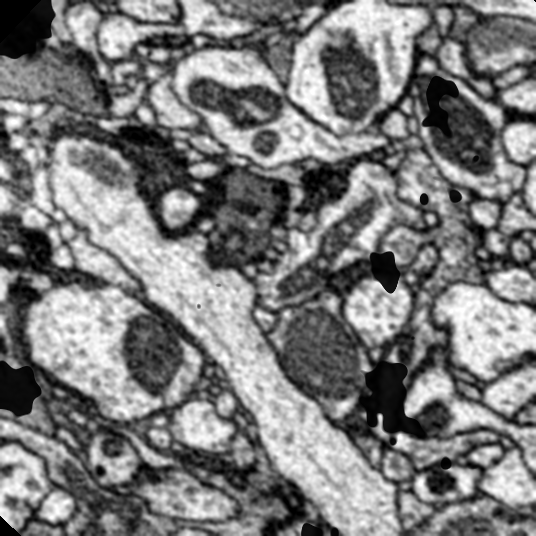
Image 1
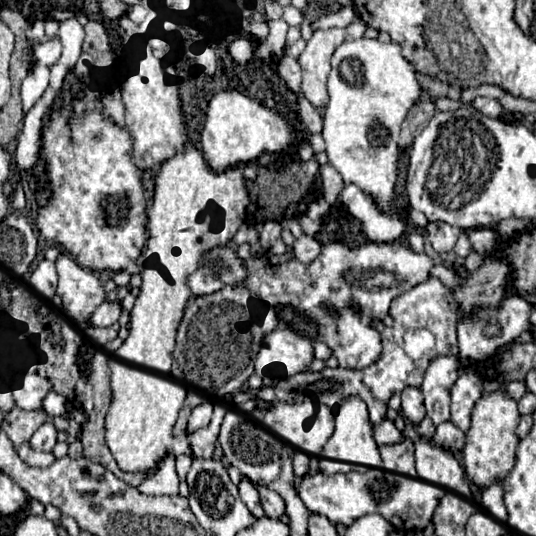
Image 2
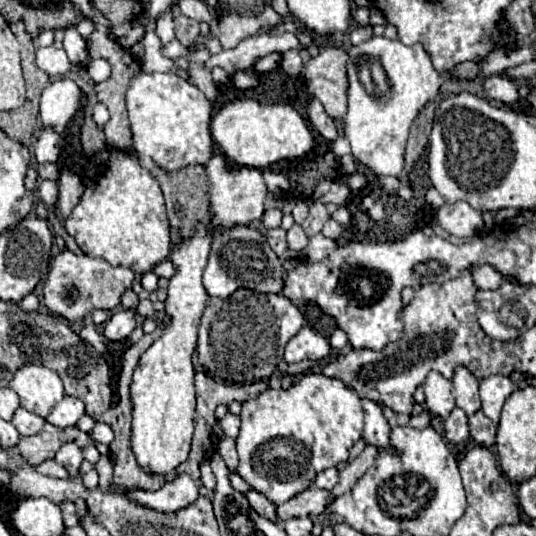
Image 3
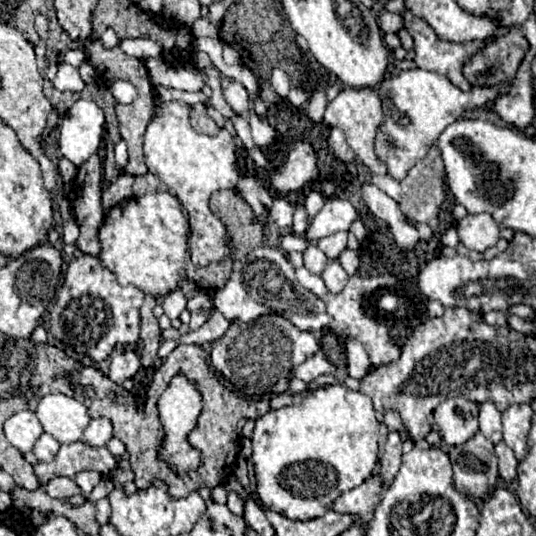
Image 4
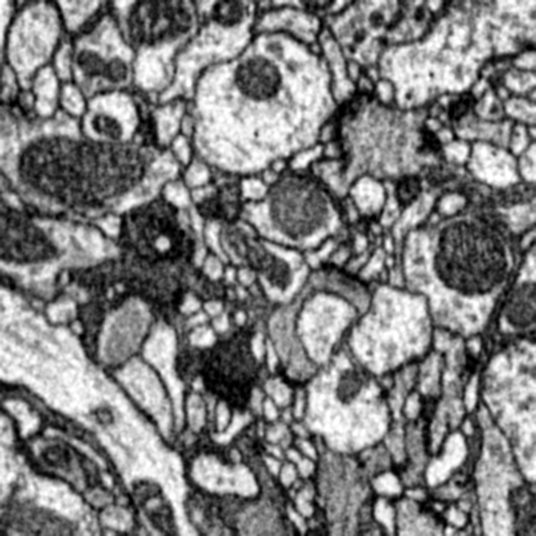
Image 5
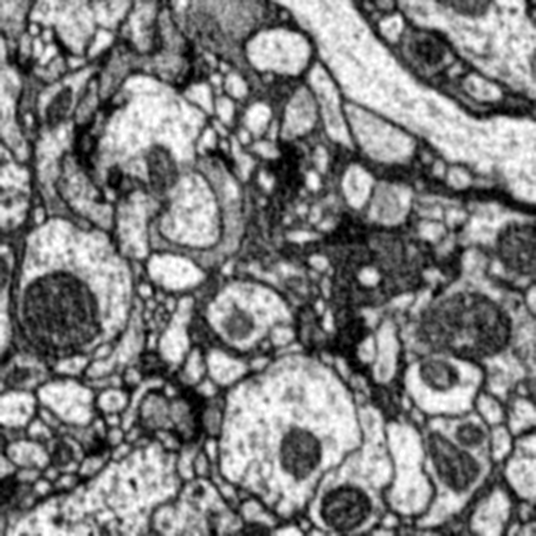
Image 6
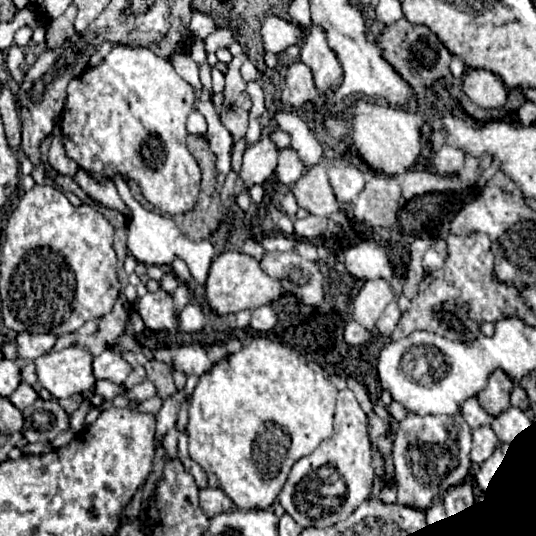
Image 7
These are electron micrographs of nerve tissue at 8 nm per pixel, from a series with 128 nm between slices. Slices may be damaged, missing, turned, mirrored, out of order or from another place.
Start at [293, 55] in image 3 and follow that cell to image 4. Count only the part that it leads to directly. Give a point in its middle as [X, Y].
[298, 96]

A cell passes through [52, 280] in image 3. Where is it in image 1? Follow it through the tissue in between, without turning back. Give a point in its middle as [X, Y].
[161, 439]

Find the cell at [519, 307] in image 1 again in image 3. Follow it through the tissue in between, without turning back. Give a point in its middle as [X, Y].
[377, 432]

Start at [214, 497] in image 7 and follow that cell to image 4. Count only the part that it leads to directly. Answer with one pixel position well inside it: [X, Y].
[319, 531]

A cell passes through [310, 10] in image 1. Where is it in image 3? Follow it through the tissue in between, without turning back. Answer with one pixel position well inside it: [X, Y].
[500, 88]

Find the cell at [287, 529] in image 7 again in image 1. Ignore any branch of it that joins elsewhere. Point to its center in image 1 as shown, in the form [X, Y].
[426, 453]

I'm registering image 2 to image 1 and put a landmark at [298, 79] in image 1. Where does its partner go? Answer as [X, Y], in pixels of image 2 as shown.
[415, 139]

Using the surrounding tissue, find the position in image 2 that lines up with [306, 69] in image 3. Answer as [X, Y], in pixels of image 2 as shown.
[298, 69]

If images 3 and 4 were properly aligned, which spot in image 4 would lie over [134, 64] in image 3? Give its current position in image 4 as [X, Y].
[151, 87]

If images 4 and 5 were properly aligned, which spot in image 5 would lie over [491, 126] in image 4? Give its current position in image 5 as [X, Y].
[42, 405]

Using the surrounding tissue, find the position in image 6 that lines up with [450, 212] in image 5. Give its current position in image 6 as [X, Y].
[88, 346]

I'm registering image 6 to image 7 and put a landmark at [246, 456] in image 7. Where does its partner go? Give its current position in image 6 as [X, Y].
[273, 475]

